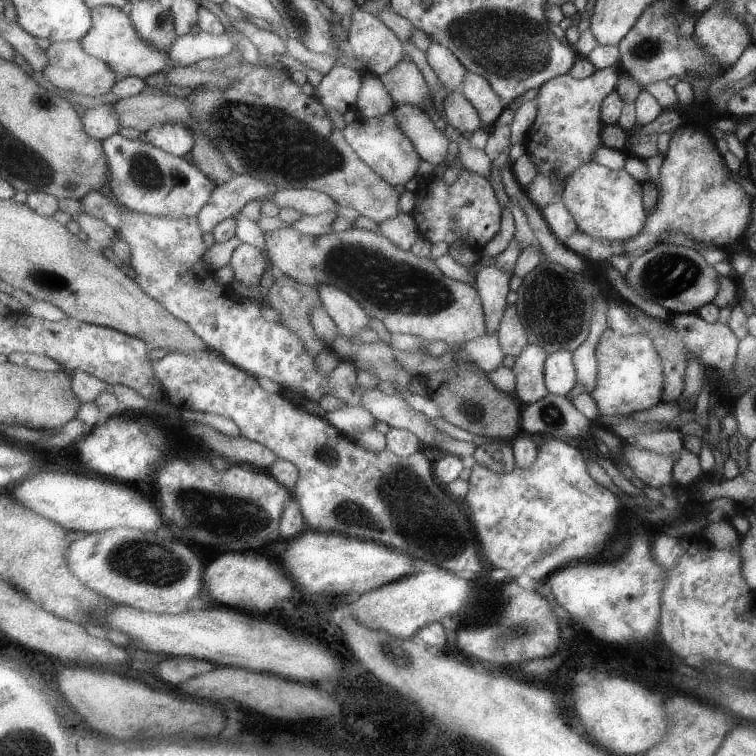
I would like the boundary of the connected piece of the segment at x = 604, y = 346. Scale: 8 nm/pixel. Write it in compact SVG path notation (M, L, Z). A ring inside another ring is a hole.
M606 328L596 344L596 389L590 395L599 409L600 416L625 414L626 416L663 402L663 371L651 339L643 332L623 335Z

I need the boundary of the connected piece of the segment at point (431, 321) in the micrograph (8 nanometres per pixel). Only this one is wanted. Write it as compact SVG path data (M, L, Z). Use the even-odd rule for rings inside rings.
M283 227L266 233L266 247L271 262L285 275L314 287L331 285L343 289L364 308L368 318L379 320L391 334L415 335L424 341L442 340L452 346L485 333L482 304L475 287L444 276L435 267L433 258L413 255L410 250L395 246L388 238L369 229L349 227L346 231L313 236Z

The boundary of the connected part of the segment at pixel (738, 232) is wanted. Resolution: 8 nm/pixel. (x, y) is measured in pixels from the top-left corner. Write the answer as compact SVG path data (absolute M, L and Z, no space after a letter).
M687 122L687 124L674 130L670 136L668 148L658 170L659 200L657 199L654 207L646 212L646 221L642 231L638 232L636 237L618 242L594 239L577 230L563 243L564 248L568 248L580 257L591 260L591 262L607 262L609 264L609 259L613 255L622 254L630 259L637 258L644 252L655 248L659 243L667 243L664 241L669 232L680 232L693 242L712 249L729 250L729 247L736 245L744 238L747 225L752 218L752 191L749 188L748 177L744 177L743 185L728 178L724 171L726 165L713 142L707 138L705 128Z

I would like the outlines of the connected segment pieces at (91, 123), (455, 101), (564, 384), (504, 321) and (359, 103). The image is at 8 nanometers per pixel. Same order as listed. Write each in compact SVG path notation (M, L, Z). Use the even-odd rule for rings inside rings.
M111 97L107 104L92 109L85 108L85 114L81 114L85 130L93 138L107 140L122 128L120 120L114 115L113 105L114 99Z
M457 91L448 93L442 100L445 118L449 125L457 128L457 132L468 135L481 128L476 108Z
M570 351L548 353L544 360L543 376L549 393L566 396L577 384L572 353Z
M506 306L496 335L503 354L517 358L521 351L529 344L523 325L519 322L514 306Z
M366 71L362 76L362 83L354 109L356 116L364 119L381 116L393 106L395 104L387 94L380 78Z

